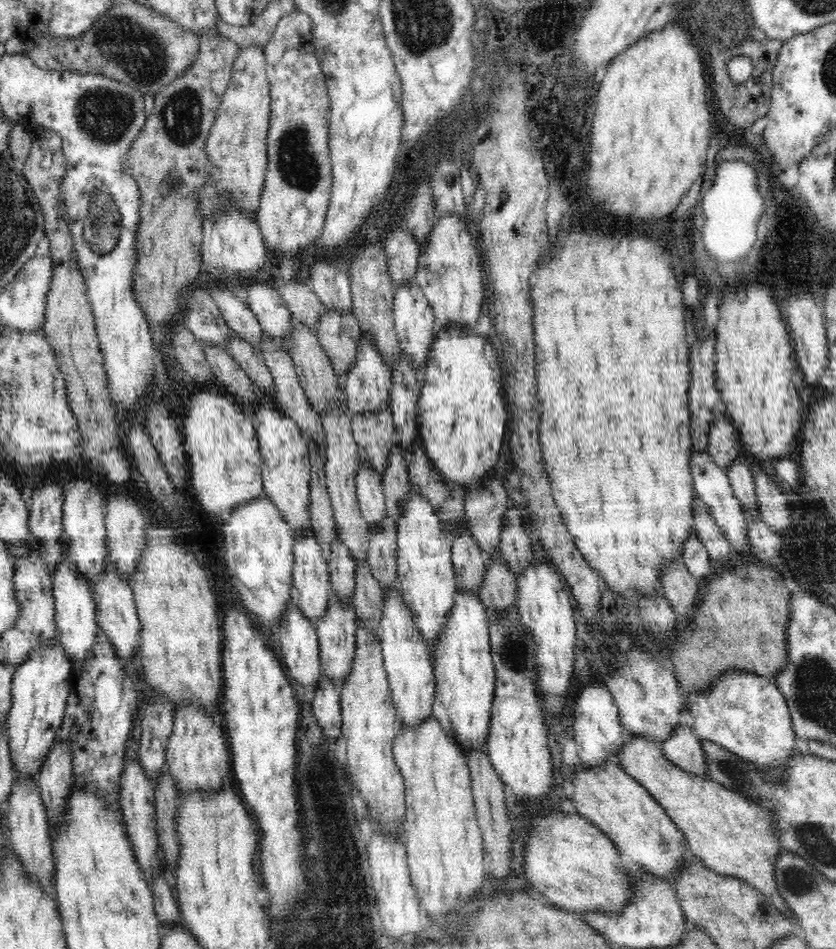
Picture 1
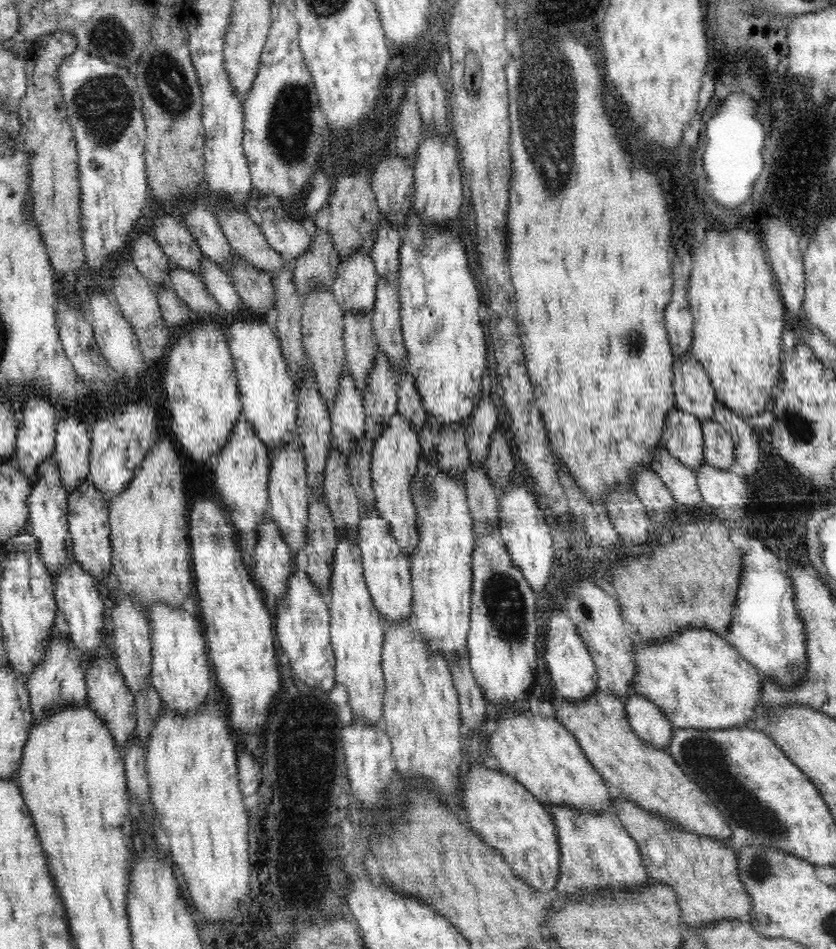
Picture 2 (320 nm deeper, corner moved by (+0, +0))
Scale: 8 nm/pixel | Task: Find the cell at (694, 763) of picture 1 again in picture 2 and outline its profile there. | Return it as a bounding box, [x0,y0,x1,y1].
[624,694,674,752]

